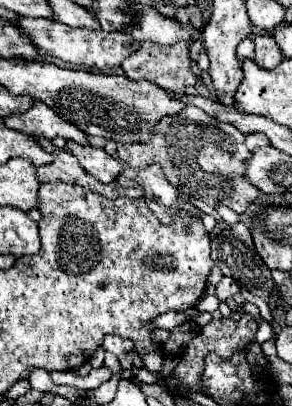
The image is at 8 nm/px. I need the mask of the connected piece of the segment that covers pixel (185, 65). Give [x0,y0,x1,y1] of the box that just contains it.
[121,42,201,94]

